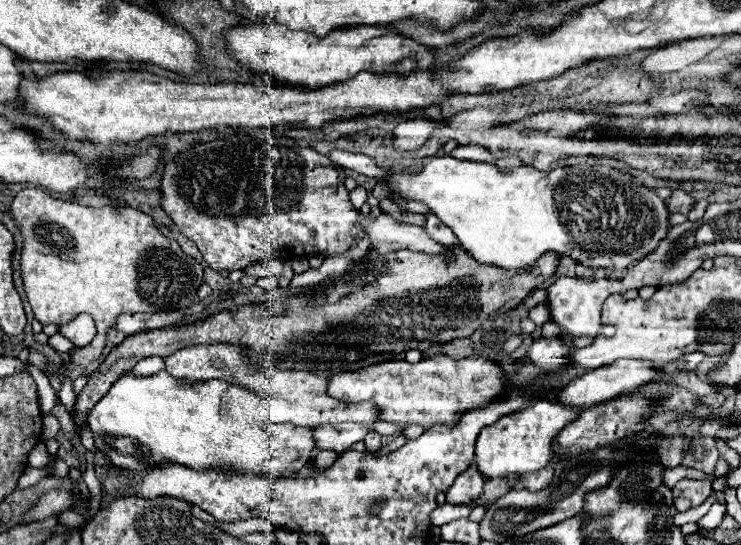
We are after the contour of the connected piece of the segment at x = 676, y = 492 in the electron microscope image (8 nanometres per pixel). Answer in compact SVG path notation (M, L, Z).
M704 479L679 480L673 486L673 506L677 510L689 510L703 504L713 492L711 484L713 484L711 480Z

